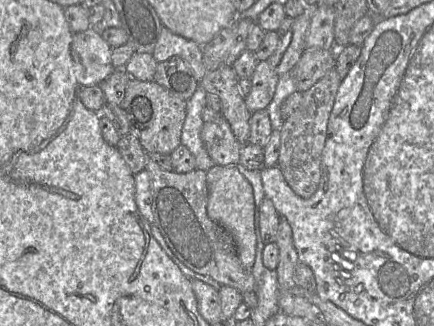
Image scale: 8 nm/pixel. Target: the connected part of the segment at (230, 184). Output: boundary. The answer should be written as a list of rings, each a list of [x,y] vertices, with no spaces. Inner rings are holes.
[[[215,164],[206,172],[206,175],[208,186],[208,216],[230,232],[236,243],[237,254],[242,266],[247,271],[252,272],[256,256],[253,188],[248,180],[240,173],[237,166],[220,166]]]

